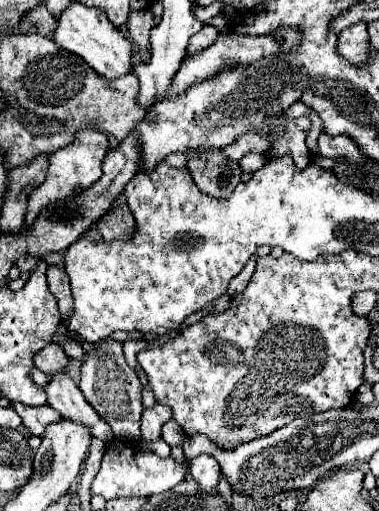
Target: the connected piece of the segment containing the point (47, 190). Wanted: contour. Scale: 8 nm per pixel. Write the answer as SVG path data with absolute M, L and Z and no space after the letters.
M93 128L81 130L75 136L75 142L53 152L49 156L49 172L45 182L35 188L29 196L29 206L27 206L27 220L35 220L41 212L41 208L45 208L49 202L57 202L57 200L67 200L69 196L81 190L87 190L91 184L95 184L101 178L101 164L103 158L107 154L109 142L105 134L98 132Z

